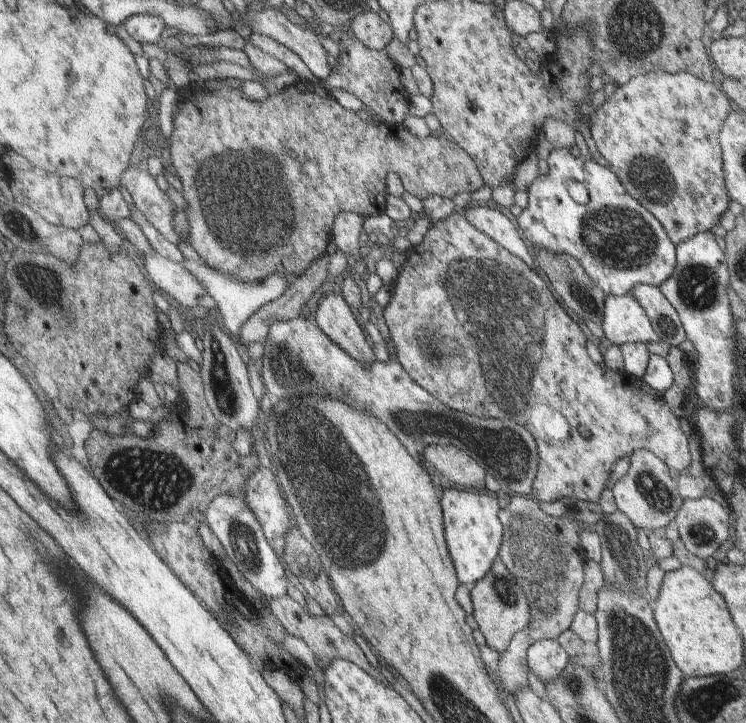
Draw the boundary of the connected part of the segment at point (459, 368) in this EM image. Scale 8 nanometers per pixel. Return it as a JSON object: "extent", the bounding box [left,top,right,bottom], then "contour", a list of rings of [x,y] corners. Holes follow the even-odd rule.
{"extent":[382,212,690,503],"contour":[[[455,212],[447,216],[445,220],[430,222],[427,232],[423,234],[421,243],[415,247],[409,247],[404,251],[404,254],[406,255],[405,264],[398,269],[398,275],[392,281],[389,302],[382,309],[391,342],[397,344],[397,359],[404,366],[407,366],[411,378],[415,378],[415,381],[419,382],[426,390],[431,390],[444,406],[449,406],[452,410],[474,417],[515,420],[523,428],[529,430],[537,445],[537,472],[533,478],[530,494],[536,501],[553,502],[559,498],[570,497],[597,503],[601,491],[606,487],[607,480],[613,472],[616,458],[630,456],[633,450],[639,450],[639,448],[653,451],[659,459],[666,462],[668,469],[673,472],[686,472],[690,463],[688,437],[683,435],[679,427],[679,418],[670,412],[661,394],[653,391],[641,379],[626,374],[623,370],[607,369],[607,366],[599,364],[599,362],[595,362],[595,358],[591,358],[591,350],[587,350],[587,346],[591,346],[594,338],[588,333],[585,326],[565,309],[563,302],[560,302],[553,293],[552,287],[538,268],[531,270],[522,259],[510,254],[505,247],[498,246],[493,239],[489,239],[481,231],[467,223],[464,216]],[[577,426],[585,426],[589,430],[589,436],[583,438],[581,434],[578,434]]]}

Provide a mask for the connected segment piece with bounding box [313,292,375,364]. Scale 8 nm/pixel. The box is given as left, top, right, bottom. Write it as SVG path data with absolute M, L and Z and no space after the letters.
M339 293L325 294L318 300L313 321L351 358L367 364L375 361L372 348L365 342L363 332Z

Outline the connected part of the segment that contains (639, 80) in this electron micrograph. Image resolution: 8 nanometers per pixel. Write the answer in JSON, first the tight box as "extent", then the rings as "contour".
{"extent":[588,71,729,246],"contour":[[[652,71],[651,74],[643,74],[639,77],[631,78],[631,81],[627,82],[626,86],[617,87],[611,95],[605,98],[603,104],[595,108],[593,114],[591,114],[591,117],[589,118],[588,127],[590,129],[589,132],[591,134],[591,138],[593,139],[599,154],[601,154],[601,156],[607,161],[608,168],[612,168],[612,170],[616,171],[616,174],[619,174],[620,178],[623,178],[623,187],[625,187],[628,192],[631,190],[629,194],[633,196],[634,199],[637,199],[638,202],[644,207],[646,207],[646,209],[662,224],[662,227],[665,228],[665,234],[669,236],[670,242],[675,246],[678,246],[683,241],[687,241],[687,238],[694,237],[695,234],[706,232],[709,230],[709,228],[711,228],[711,226],[715,226],[715,224],[719,222],[721,214],[725,212],[727,204],[729,204],[729,198],[727,198],[727,194],[725,194],[723,172],[721,172],[721,150],[719,147],[719,140],[717,140],[717,134],[719,134],[720,125],[723,123],[723,120],[727,118],[727,114],[729,114],[729,100],[725,98],[725,94],[723,94],[723,92],[719,92],[715,86],[711,86],[711,84],[707,84],[707,82],[703,82],[703,80],[699,80],[698,75],[687,71],[675,71],[674,73],[668,73],[667,71],[656,73],[655,71]]]}

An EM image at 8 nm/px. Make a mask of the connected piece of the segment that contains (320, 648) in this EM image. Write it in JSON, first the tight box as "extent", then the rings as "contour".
{"extent":[267,595,394,684],"contour":[[[288,595],[269,599],[267,602],[275,618],[282,624],[286,634],[303,640],[307,648],[309,648],[314,656],[319,659],[319,662],[321,662],[322,669],[325,669],[328,663],[333,659],[345,659],[351,663],[355,663],[355,666],[359,666],[363,671],[374,675],[375,679],[378,679],[379,682],[394,684],[393,678],[389,676],[390,673],[388,673],[386,669],[376,670],[373,668],[373,666],[367,662],[367,658],[365,658],[363,652],[361,652],[352,638],[344,635],[327,615],[315,616],[315,614],[309,613],[307,608],[299,605],[299,603],[295,602],[295,600],[291,599]]]}

